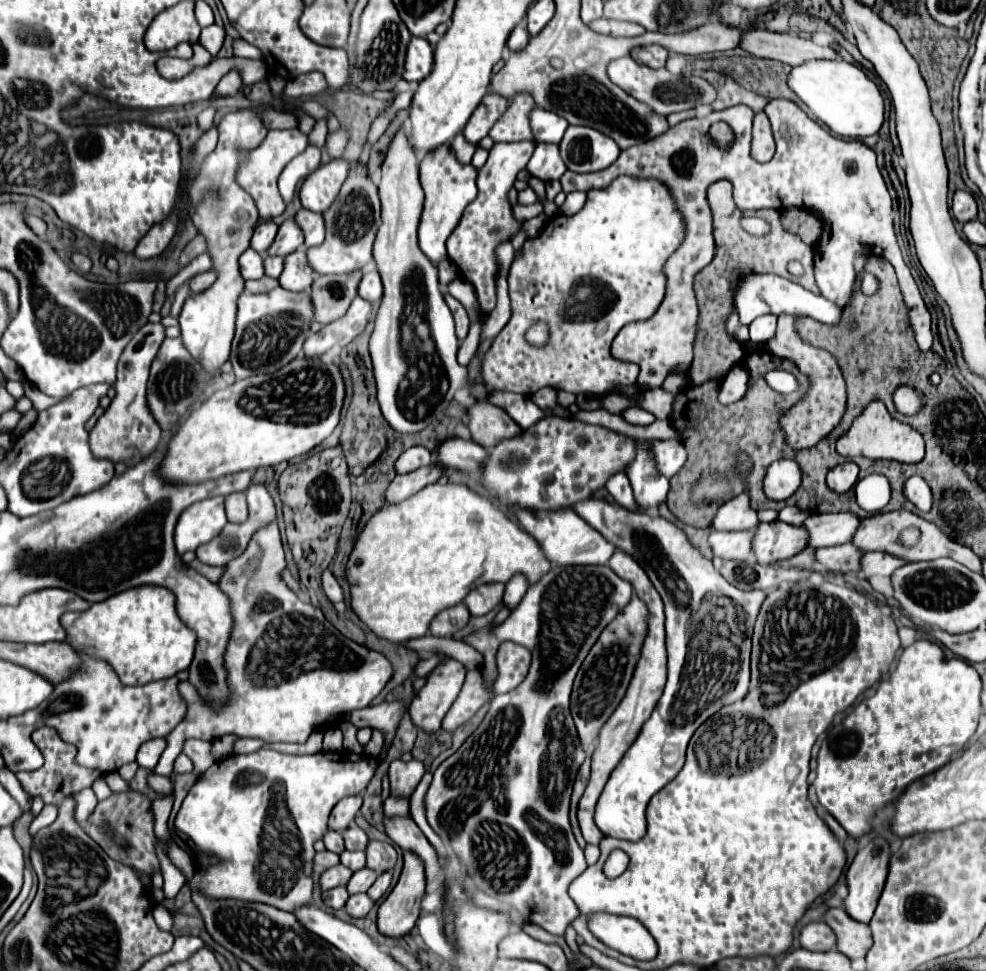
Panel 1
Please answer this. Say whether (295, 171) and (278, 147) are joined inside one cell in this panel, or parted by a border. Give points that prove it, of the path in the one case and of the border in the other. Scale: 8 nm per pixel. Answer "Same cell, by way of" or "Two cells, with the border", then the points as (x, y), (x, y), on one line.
Two cells, with the border (286, 205), (279, 193), (278, 178), (288, 163), (310, 146)

